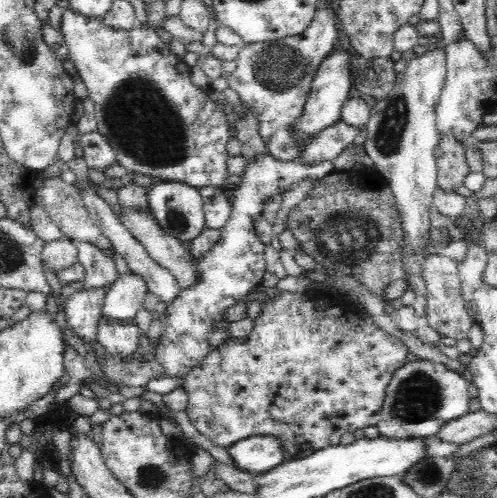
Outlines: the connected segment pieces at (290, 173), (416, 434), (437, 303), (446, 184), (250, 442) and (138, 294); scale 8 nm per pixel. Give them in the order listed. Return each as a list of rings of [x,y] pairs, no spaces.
[[[270,153],[243,155],[243,158],[245,165],[239,172],[240,180],[226,188],[232,207],[230,218],[220,230],[220,240],[197,262],[203,277],[201,282],[190,290],[180,290],[180,296],[167,305],[168,327],[159,348],[154,351],[154,358],[162,363],[168,377],[184,379],[185,374],[211,352],[206,339],[214,331],[214,325],[225,320],[226,310],[262,283],[267,272],[265,245],[256,234],[256,218],[264,216],[266,204],[276,196],[285,197],[295,190],[296,184],[302,186],[306,180],[320,180],[336,171],[334,161],[326,159],[306,163],[302,158],[280,160]]]
[[[416,359],[399,368],[386,387],[381,420],[376,423],[379,436],[388,440],[427,438],[450,420],[470,413],[469,383],[442,363]]]
[[[432,254],[425,263],[424,278],[426,278],[426,324],[441,337],[450,337],[457,340],[469,338],[469,331],[474,324],[469,315],[464,297],[462,297],[462,280],[456,261],[449,257]]]
[[[451,136],[440,137],[439,147],[443,154],[437,160],[437,186],[444,194],[456,194],[456,190],[464,186],[464,180],[470,174],[465,159],[466,147]]]
[[[252,436],[226,447],[234,466],[252,476],[267,472],[286,460],[277,438]]]
[[[134,273],[120,274],[120,277],[105,292],[100,311],[101,318],[128,327],[135,324],[136,314],[142,310],[147,286]]]

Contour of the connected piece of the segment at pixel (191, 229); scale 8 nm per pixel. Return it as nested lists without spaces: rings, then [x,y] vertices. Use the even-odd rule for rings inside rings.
[[[156,180],[146,188],[146,199],[152,219],[156,221],[158,229],[167,236],[172,236],[183,243],[194,240],[205,230],[206,199],[200,195],[199,188],[183,182]]]

